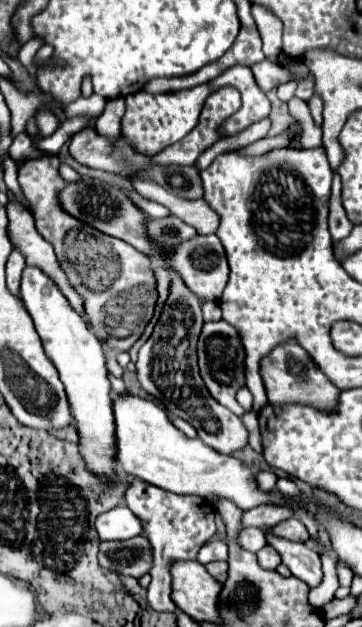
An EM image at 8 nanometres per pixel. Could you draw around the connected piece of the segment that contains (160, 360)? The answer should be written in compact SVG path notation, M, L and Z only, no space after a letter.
M169 270L169 274L169 298L151 338L139 350L137 380L145 392L149 392L167 408L169 414L189 422L207 446L219 450L221 454L233 454L247 444L247 428L239 416L231 414L231 410L207 394L207 386L203 386L203 378L197 366L197 340L203 328L201 302L195 294L191 294L191 290L187 290L187 284L183 278L179 278L179 274L175 274L175 270Z

